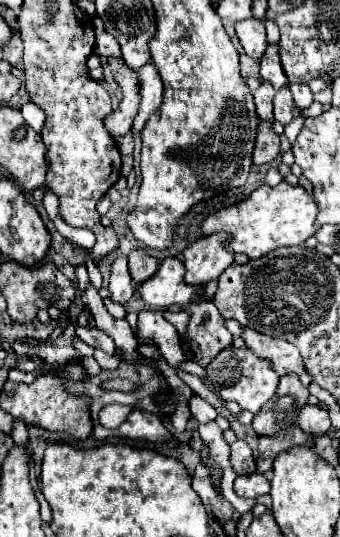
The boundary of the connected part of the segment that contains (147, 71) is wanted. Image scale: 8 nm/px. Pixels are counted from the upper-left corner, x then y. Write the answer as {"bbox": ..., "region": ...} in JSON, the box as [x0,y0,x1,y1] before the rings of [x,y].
{"bbox":[133,63,163,131],"region":[[[153,63],[143,65],[141,69],[137,69],[139,77],[141,77],[141,109],[139,115],[135,117],[133,129],[141,131],[143,125],[147,123],[147,119],[159,111],[161,101],[163,101],[163,81],[155,69]]]}

